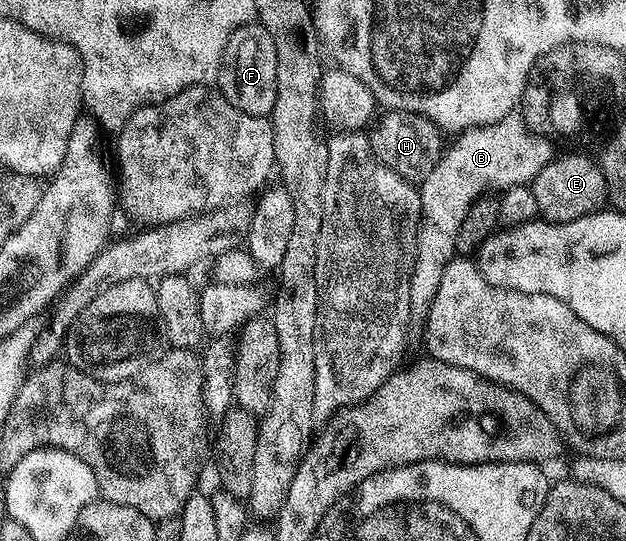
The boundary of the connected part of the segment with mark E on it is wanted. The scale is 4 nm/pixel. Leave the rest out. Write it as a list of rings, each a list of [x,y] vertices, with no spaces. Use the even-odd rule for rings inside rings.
[[[558,155],[533,180],[531,185],[535,194],[537,211],[550,224],[575,222],[575,218],[589,216],[592,212],[602,211],[607,204],[605,179],[601,165],[589,156]]]

